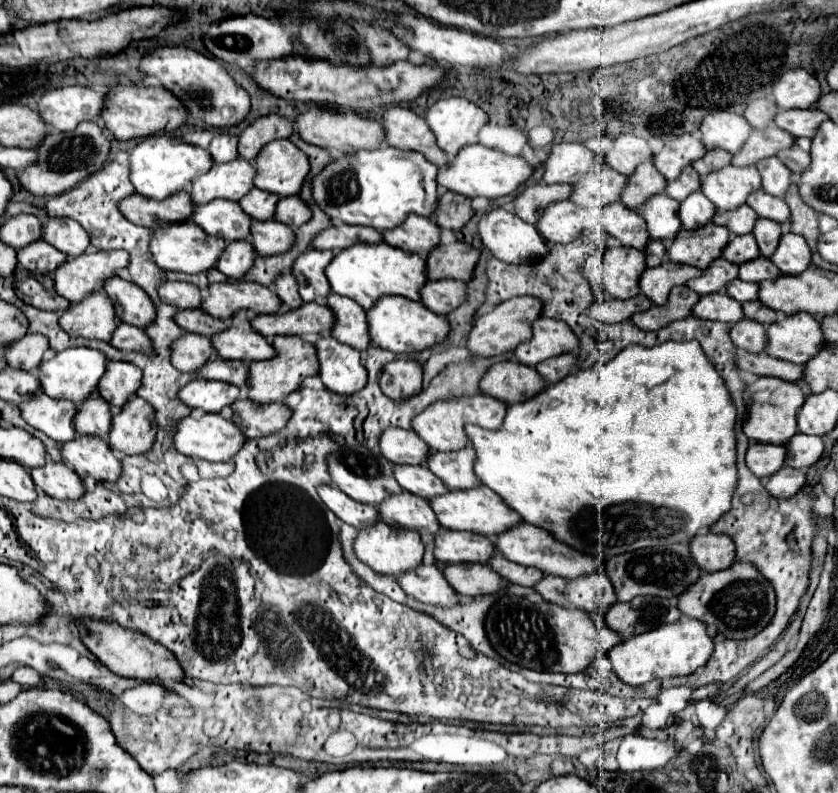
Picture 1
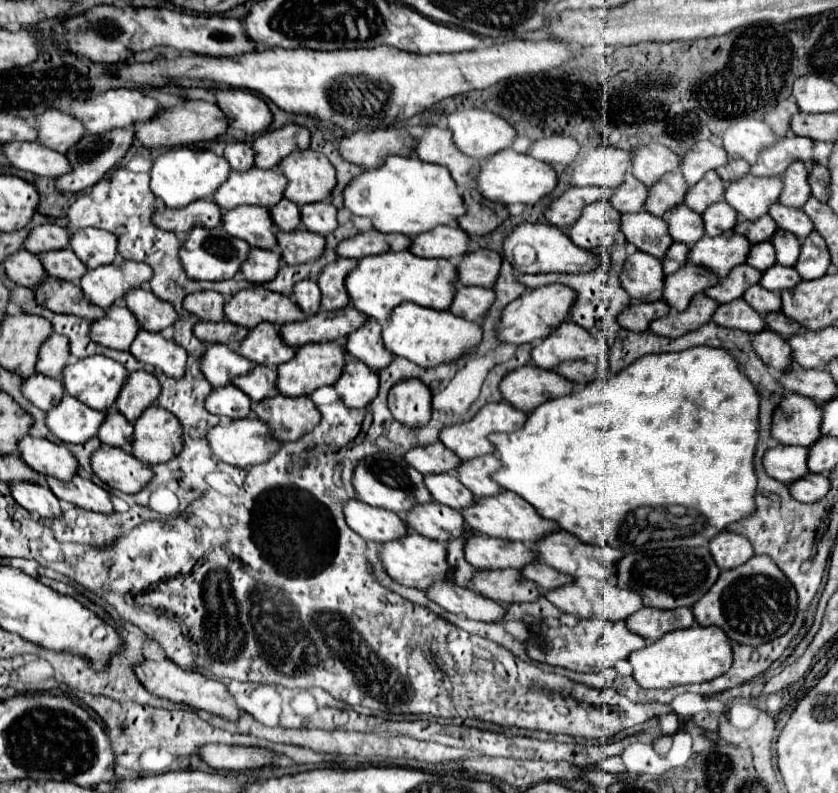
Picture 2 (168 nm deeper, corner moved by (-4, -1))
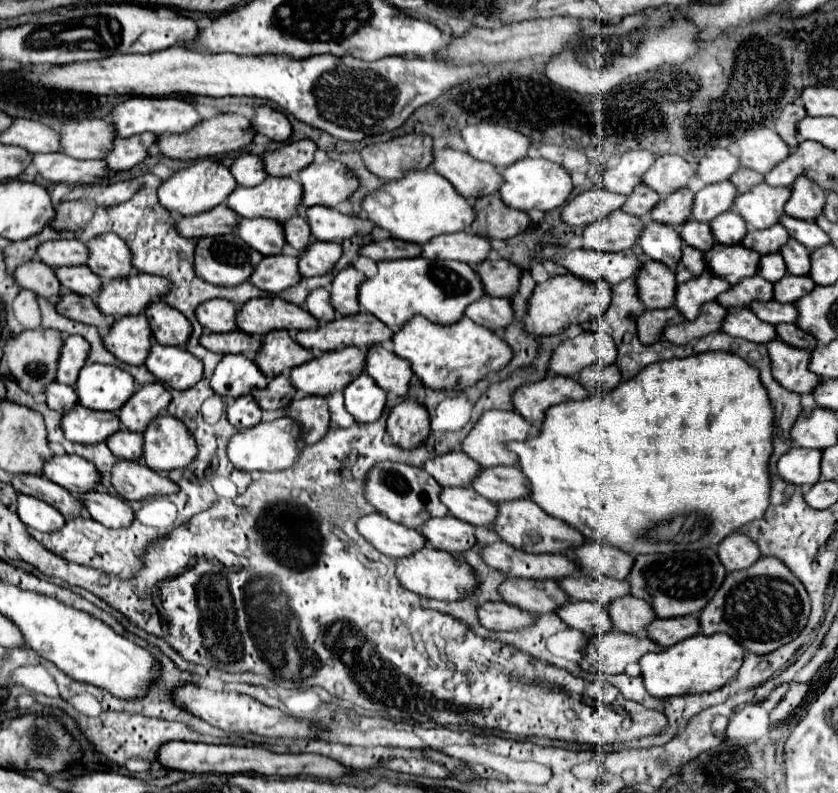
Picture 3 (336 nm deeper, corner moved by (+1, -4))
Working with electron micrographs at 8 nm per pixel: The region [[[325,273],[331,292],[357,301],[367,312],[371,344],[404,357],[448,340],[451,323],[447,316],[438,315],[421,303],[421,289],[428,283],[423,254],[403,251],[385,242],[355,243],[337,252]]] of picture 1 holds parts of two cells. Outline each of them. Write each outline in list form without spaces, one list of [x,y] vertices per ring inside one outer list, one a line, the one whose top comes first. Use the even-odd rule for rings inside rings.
[[[385,242],[378,244],[355,243],[335,254],[326,268],[327,281],[331,292],[357,301],[364,311],[387,295],[401,295],[421,302],[421,289],[428,283],[427,264],[423,254],[410,253]]]
[[[401,295],[381,297],[366,315],[371,344],[399,354],[400,357],[445,343],[451,333],[451,323],[447,316],[438,315],[427,309],[421,302],[401,297]]]

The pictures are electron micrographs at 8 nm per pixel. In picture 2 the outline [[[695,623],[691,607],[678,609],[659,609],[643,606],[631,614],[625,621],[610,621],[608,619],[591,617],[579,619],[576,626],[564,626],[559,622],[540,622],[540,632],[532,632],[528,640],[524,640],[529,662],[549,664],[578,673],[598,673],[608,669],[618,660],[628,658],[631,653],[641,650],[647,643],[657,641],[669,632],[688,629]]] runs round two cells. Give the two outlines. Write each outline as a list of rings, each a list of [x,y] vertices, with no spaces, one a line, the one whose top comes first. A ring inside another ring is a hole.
[[[643,606],[642,609],[626,618],[625,625],[633,634],[638,634],[647,643],[657,641],[669,632],[688,629],[695,623],[691,607],[683,606],[678,609],[659,609]]]
[[[591,617],[579,619],[576,626],[564,626],[559,622],[540,622],[540,632],[532,632],[528,640],[524,640],[529,662],[549,664],[578,673],[598,673],[608,669],[618,660],[628,658],[631,653],[647,646],[647,642],[638,634],[628,630],[625,621]]]

